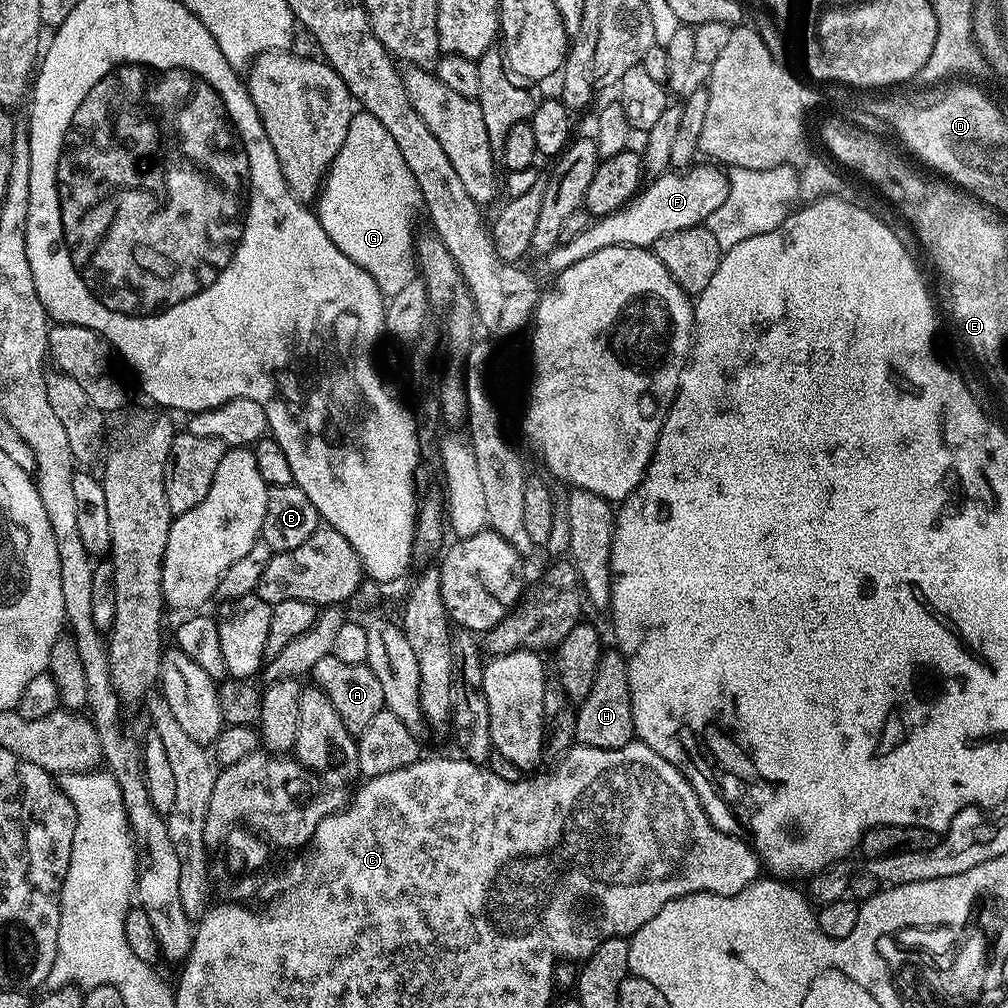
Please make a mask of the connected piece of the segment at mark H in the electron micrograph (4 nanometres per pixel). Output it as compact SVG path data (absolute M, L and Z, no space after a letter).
M601 651L598 670L594 674L594 686L590 686L590 694L586 694L586 698L575 709L575 743L585 748L618 750L634 740L628 662L619 651L611 651Z

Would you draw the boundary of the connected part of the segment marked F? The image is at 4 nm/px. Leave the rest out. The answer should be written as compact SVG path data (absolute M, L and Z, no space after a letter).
M708 162L702 163L704 164L697 163L687 170L669 170L663 176L655 177L648 189L645 187L636 199L619 212L599 217L570 242L557 244L555 250L546 257L549 270L552 274L558 274L574 266L574 262L590 258L590 254L598 250L619 244L629 248L651 249L658 238L674 234L674 230L686 230L703 225L710 218L710 214L718 210L722 192L721 189L708 185L708 179L719 178L721 169Z

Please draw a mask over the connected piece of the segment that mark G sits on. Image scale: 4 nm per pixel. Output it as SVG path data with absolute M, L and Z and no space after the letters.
M363 110L353 111L346 142L328 167L328 175L318 197L318 215L322 230L390 298L414 279L418 272L418 248L412 245L412 227L416 207L421 207L418 182L390 138L386 126Z

